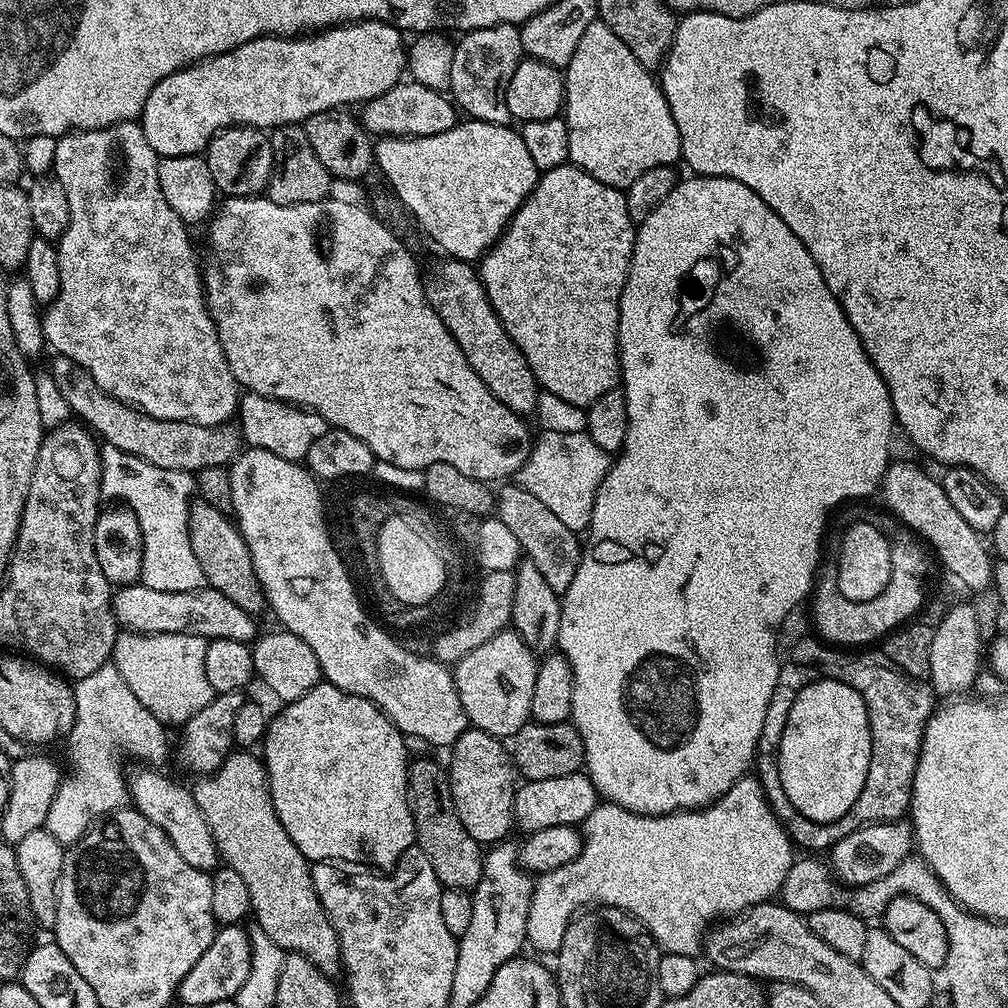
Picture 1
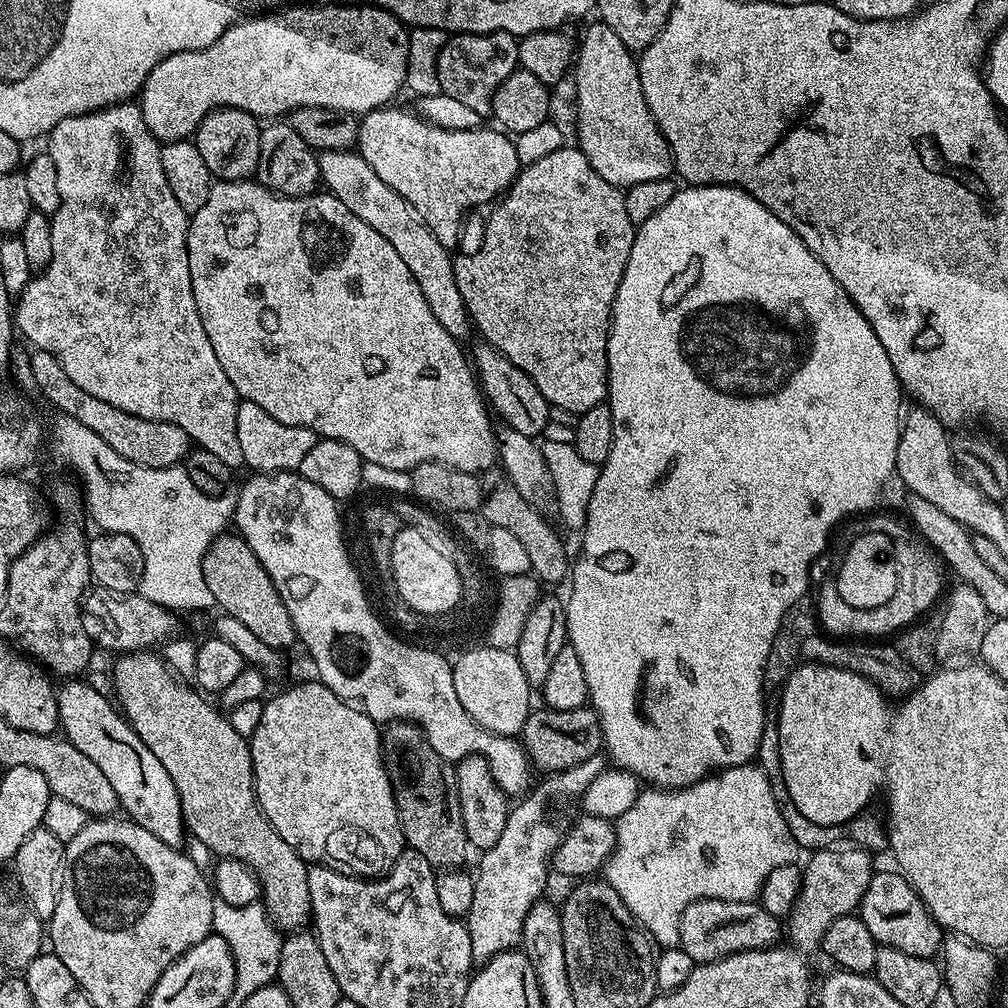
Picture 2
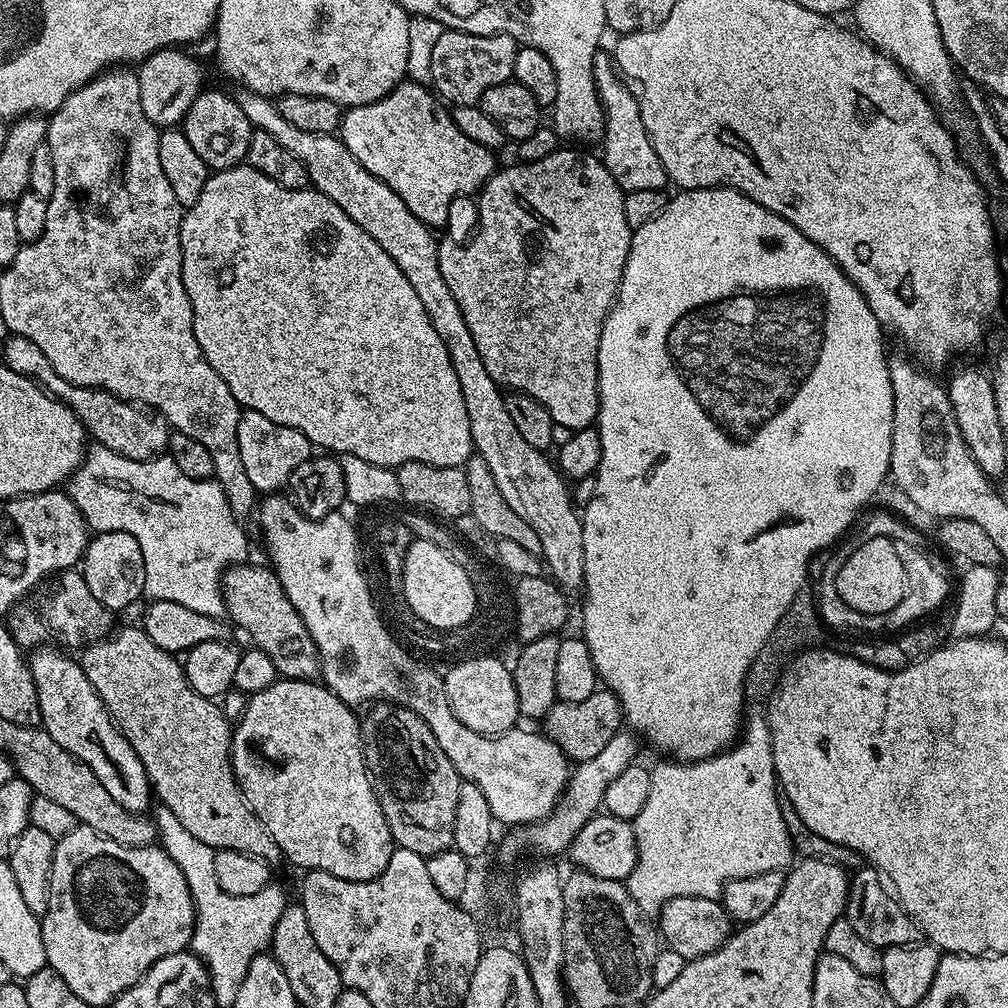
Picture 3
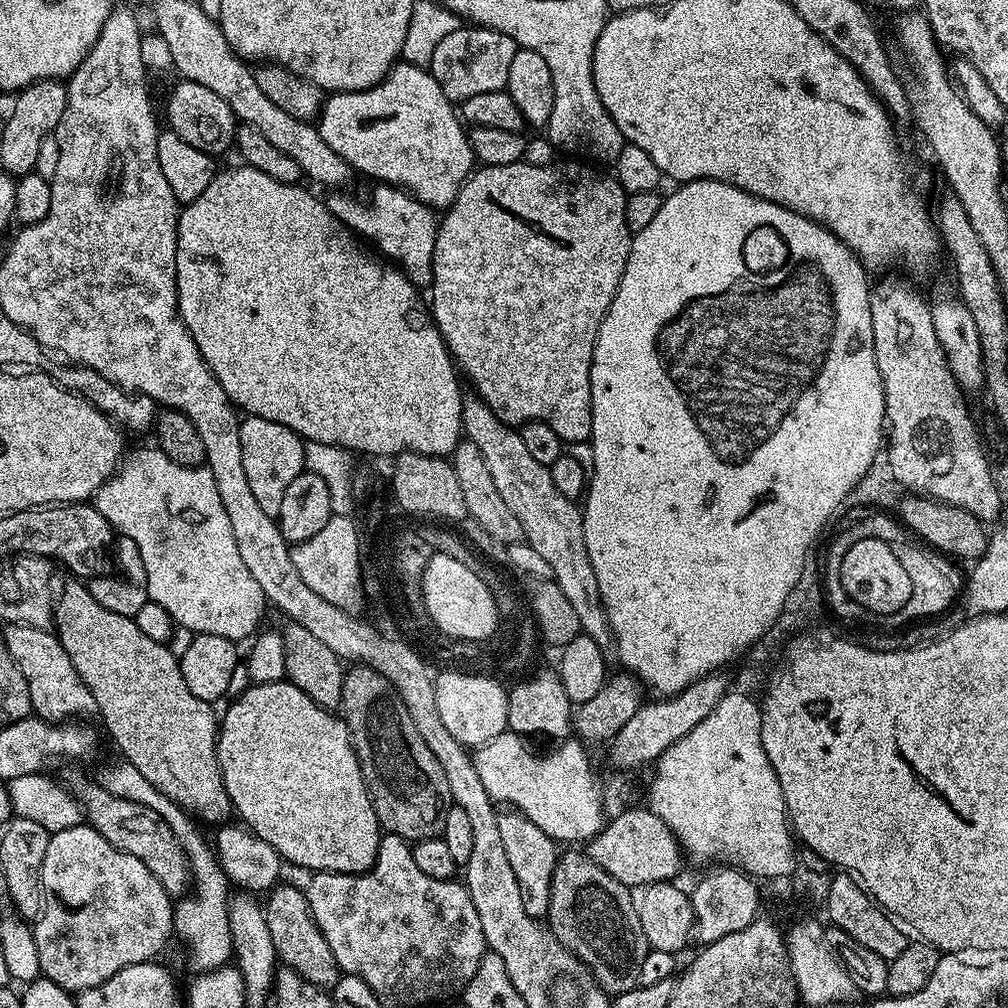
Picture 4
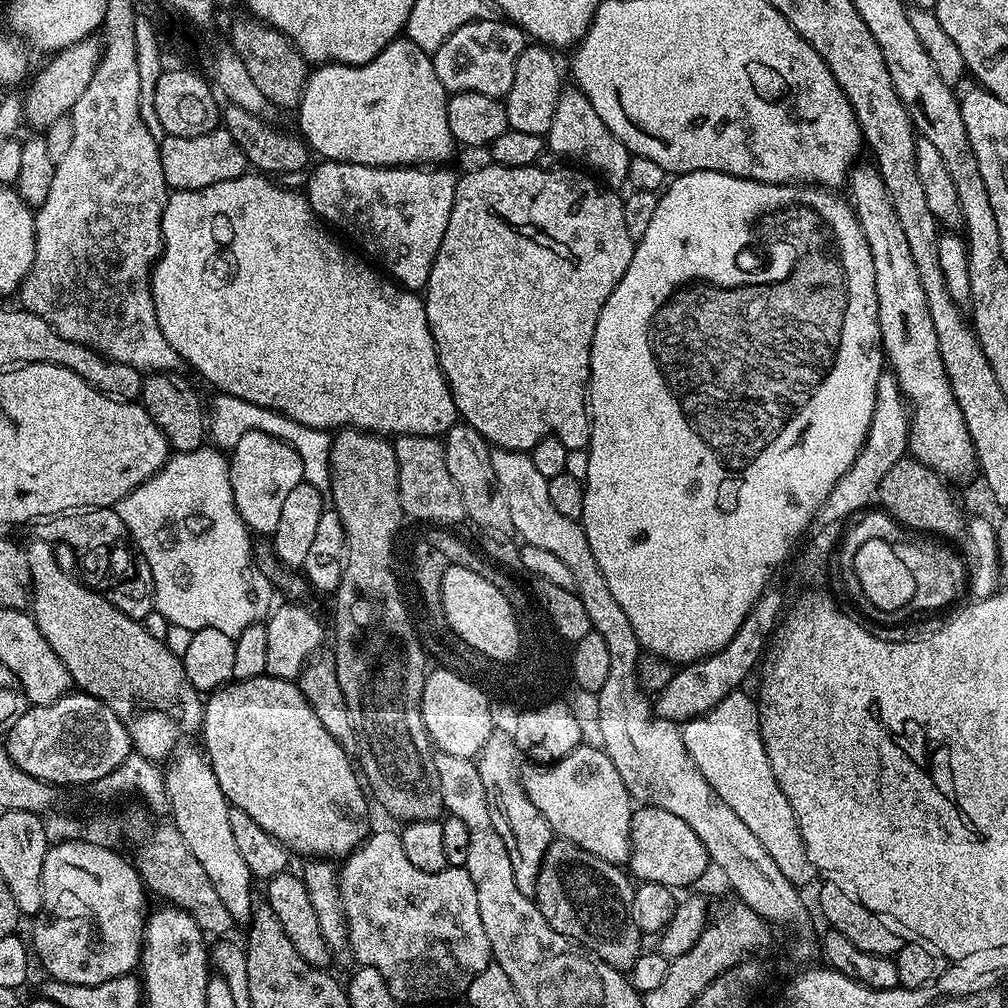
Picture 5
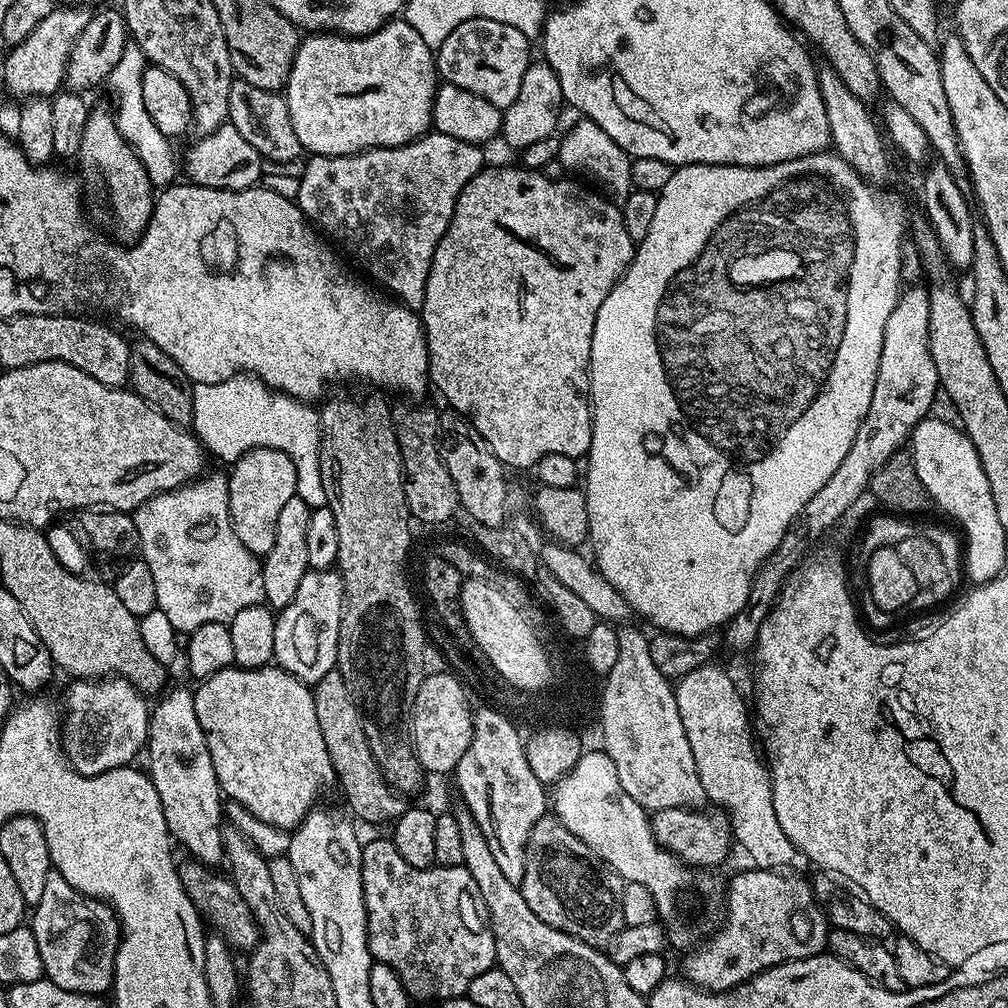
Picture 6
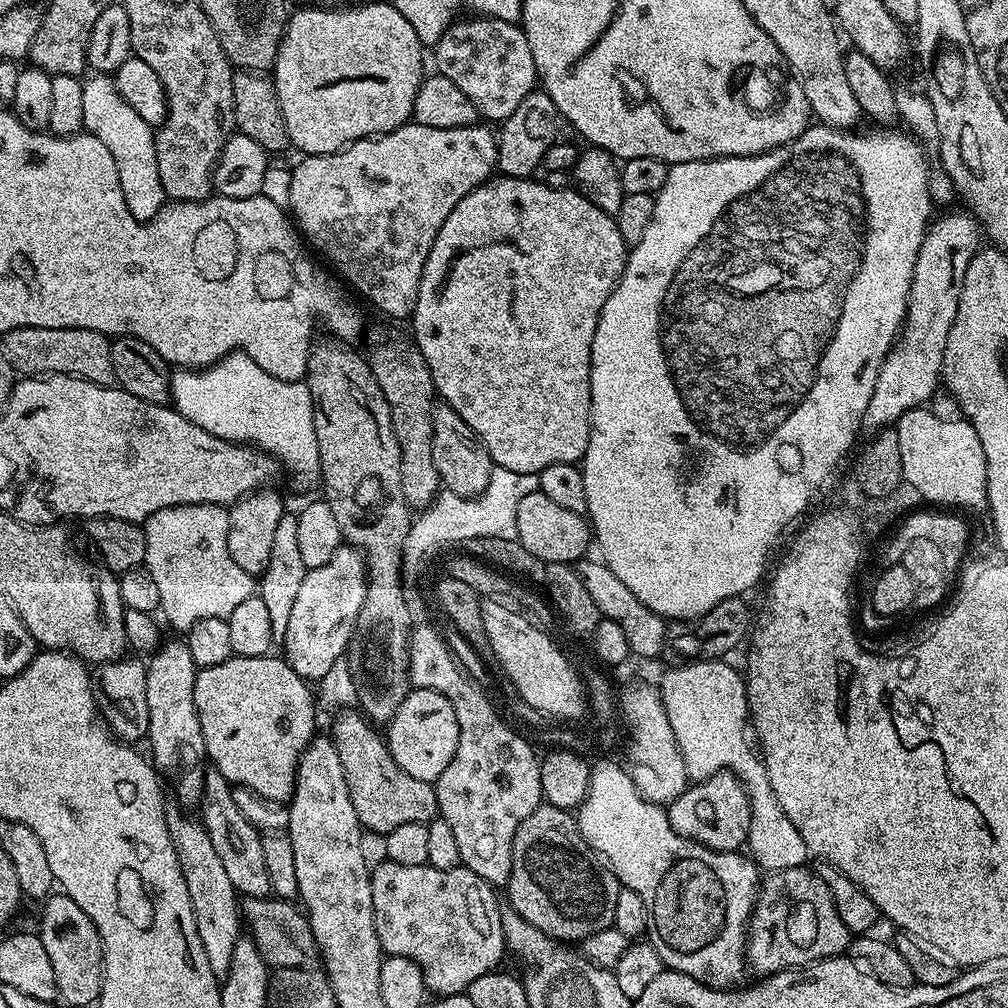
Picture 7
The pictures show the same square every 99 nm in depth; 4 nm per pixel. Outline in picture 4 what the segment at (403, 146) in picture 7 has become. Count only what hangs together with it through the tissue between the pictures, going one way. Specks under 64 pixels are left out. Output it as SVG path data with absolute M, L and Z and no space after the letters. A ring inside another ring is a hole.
M377 183L375 187L368 200L359 200L358 197L351 196L348 190L336 190L329 195L332 197L327 197L326 203L345 228L351 228L357 237L367 241L381 257L387 258L399 268L417 288L427 289L432 283L437 213L403 188L382 183Z

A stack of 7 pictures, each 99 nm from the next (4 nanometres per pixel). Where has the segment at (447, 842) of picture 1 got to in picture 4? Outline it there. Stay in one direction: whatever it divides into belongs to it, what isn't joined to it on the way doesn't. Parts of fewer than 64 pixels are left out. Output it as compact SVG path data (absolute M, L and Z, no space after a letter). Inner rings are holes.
M356 664L345 671L340 708L344 725L352 739L352 748L360 763L364 784L372 795L372 805L381 829L409 842L443 837L446 814L452 804L450 786L438 758L434 758L430 746L426 746L422 734L418 734L410 719L410 710L404 704L404 699L396 693L396 687L368 665Z

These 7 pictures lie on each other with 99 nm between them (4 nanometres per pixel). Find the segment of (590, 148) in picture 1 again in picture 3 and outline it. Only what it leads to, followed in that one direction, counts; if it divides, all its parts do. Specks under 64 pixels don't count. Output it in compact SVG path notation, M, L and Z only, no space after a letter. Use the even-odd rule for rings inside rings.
M601 50L594 58L596 89L604 107L604 165L624 193L634 190L661 190L669 183L668 175L658 154L654 154L654 146L646 134L646 126L642 126L642 114L638 110L634 94L618 75L613 57L609 53L607 56L606 52Z

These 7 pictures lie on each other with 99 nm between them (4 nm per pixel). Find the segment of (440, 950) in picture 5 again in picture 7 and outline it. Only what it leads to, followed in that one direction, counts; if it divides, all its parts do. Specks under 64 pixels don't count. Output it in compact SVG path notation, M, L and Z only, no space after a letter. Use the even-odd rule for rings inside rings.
M387 858L381 861L377 868L375 865L371 869L374 922L380 947L387 955L410 958L418 962L425 989L433 997L443 998L467 993L474 978L482 978L482 974L495 972L501 967L500 959L506 956L500 917L502 906L496 902L497 893L492 885L463 866L454 870L434 870L428 864L398 866L398 862Z

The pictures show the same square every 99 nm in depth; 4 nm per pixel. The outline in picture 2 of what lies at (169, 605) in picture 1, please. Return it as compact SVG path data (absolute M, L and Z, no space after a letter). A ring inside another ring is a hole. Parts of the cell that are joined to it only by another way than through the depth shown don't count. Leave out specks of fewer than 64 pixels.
M96 586L85 596L82 612L86 617L89 636L94 638L99 647L101 644L102 647L116 652L115 654L152 650L157 647L156 643L159 645L167 642L177 635L177 613L163 604L150 602L150 598L139 594L111 592Z

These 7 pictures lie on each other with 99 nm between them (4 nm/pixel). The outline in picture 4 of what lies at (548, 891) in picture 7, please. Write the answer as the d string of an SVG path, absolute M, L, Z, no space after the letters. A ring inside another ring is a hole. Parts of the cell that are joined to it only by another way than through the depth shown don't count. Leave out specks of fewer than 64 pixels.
M583 851L559 857L552 879L546 924L550 931L592 971L601 988L619 994L640 987L642 962L649 952L637 901L622 882L610 878Z

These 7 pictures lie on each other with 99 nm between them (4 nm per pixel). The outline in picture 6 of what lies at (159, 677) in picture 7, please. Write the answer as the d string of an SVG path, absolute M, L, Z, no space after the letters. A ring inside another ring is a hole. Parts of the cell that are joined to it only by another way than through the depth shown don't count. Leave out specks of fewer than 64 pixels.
M172 688L159 697L160 700L150 712L148 721L148 743L146 757L148 765L146 771L154 782L154 790L158 790L158 798L162 802L162 814L166 814L166 826L173 841L188 851L191 859L205 865L223 865L224 859L224 805L220 783L214 774L214 762L210 758L210 750L206 742L206 734L198 722L198 714L194 710L194 692L188 688Z

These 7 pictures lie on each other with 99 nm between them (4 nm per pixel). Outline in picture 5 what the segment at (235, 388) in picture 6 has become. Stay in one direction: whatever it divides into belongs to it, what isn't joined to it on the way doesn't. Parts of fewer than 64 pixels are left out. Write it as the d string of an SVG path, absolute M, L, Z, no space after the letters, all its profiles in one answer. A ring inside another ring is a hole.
M223 394L213 395L211 404L210 400L210 440L217 449L231 450L238 442L238 438L242 438L242 434L246 434L250 430L258 430L262 434L270 434L274 438L278 438L282 442L286 442L298 454L298 458L302 458L302 470L304 471L304 479L310 486L314 486L314 490L318 490L318 494L327 497L332 490L330 482L330 474L332 471L328 469L330 466L330 450L332 449L332 436L323 428L307 428L298 422L294 422L290 418L286 418L280 412L275 412L269 408L262 406L254 406L254 402L246 402L242 398L234 398L233 396L225 396Z

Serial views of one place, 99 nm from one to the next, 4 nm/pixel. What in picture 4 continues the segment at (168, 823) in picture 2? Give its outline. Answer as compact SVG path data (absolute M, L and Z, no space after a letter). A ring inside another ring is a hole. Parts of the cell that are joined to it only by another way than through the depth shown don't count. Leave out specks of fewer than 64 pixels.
M10 624L3 630L2 639L10 650L10 658L14 658L18 670L22 670L22 678L28 683L35 715L41 720L64 722L69 718L88 718L84 716L97 711L86 682L82 682L78 670L74 670L74 662L70 662L70 654L66 654L55 631L21 624Z

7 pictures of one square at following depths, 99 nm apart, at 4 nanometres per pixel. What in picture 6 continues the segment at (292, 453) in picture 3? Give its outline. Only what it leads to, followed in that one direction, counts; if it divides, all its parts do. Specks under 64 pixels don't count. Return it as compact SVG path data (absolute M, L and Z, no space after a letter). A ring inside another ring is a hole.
M255 448L235 461L232 473L227 473L229 490L229 516L238 542L252 552L253 557L268 555L274 546L274 534L278 530L278 514L282 506L296 495L296 471L294 462L282 450Z

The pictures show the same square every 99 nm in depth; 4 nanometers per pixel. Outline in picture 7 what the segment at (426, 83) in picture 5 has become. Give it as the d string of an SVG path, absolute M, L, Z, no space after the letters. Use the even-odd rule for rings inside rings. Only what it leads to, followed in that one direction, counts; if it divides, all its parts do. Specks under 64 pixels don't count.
M384 2L384 4L352 4L349 6L348 12L293 11L276 55L274 69L276 93L278 94L278 102L282 106L282 118L286 118L286 130L291 147L293 149L301 148L301 153L309 156L330 154L340 151L341 148L347 148L354 140L364 140L367 136L379 136L381 132L393 132L395 128L401 128L406 122L406 118L412 115L412 100L420 89L422 79L420 51L422 51L420 39L412 35L410 22L406 22L402 18L402 14L398 14L396 8L390 2Z

